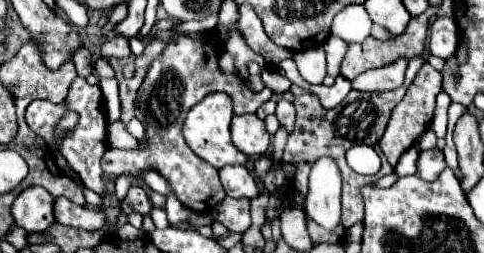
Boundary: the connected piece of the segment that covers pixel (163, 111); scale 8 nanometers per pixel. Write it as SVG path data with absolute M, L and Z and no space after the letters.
M218 24L214 28L214 38L210 36L198 36L190 38L186 34L172 34L166 40L164 52L150 64L146 78L142 86L138 88L136 96L136 118L146 128L146 140L148 146L138 146L134 150L116 150L112 156L106 152L102 158L102 170L104 174L134 174L138 176L144 170L158 172L164 180L170 182L174 188L178 200L200 214L210 214L212 208L216 208L224 198L226 192L220 184L218 170L210 168L202 158L198 158L186 144L182 136L182 124L186 120L186 114L192 106L196 106L206 94L210 92L226 92L232 98L234 114L256 114L256 110L272 98L272 90L252 92L244 84L244 80L236 74L226 74L218 66L220 58L220 44L226 44L228 40L228 28Z

